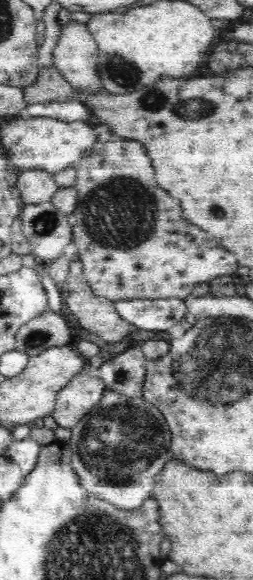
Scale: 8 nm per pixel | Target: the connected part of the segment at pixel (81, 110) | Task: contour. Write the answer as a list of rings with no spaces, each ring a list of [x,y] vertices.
[[[64,101],[32,103],[21,109],[17,115],[30,117],[53,117],[66,122],[84,122],[91,115],[90,109],[82,102]]]

